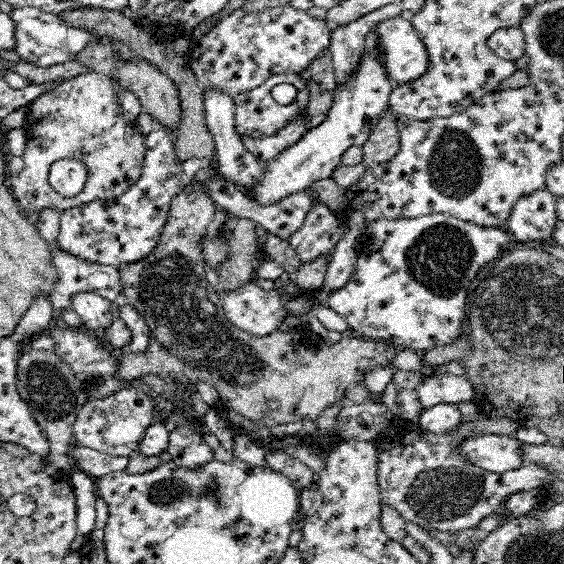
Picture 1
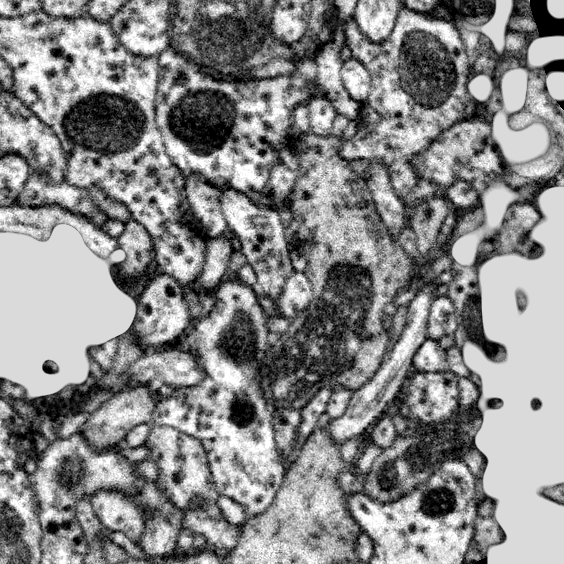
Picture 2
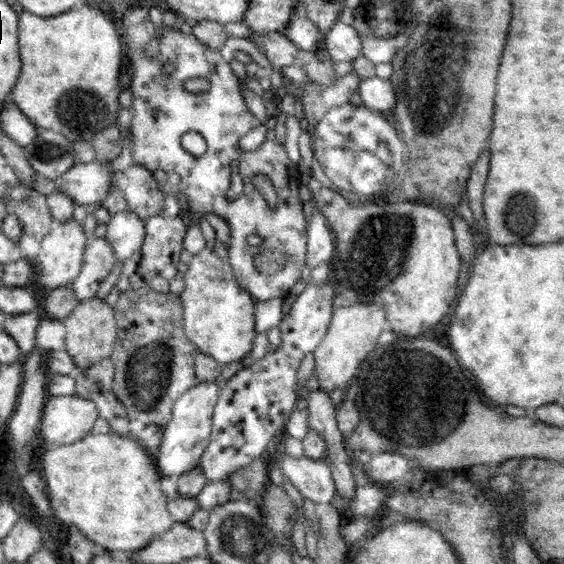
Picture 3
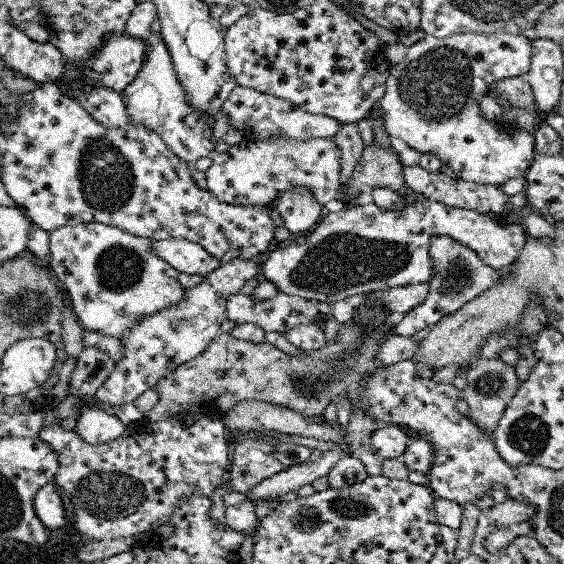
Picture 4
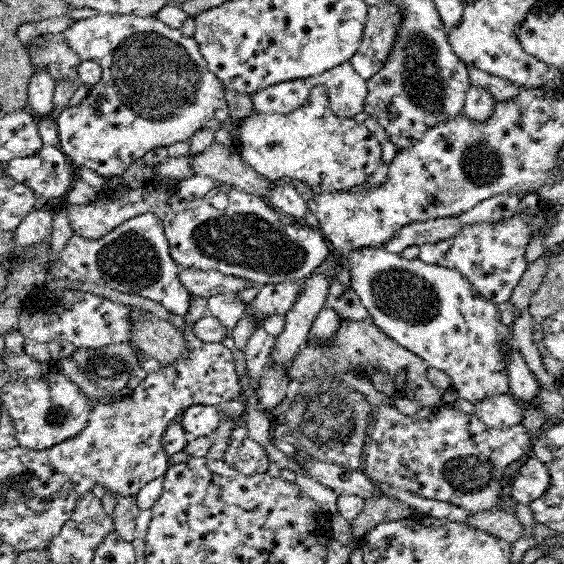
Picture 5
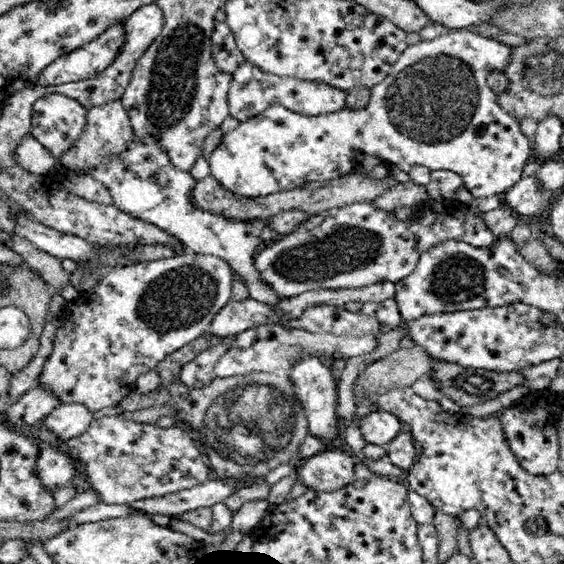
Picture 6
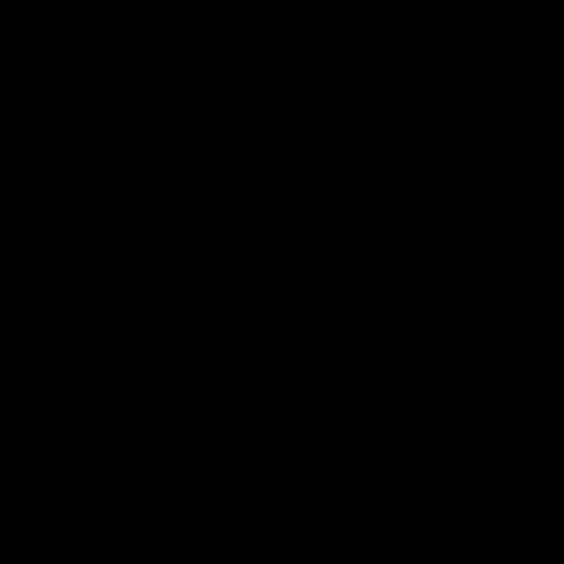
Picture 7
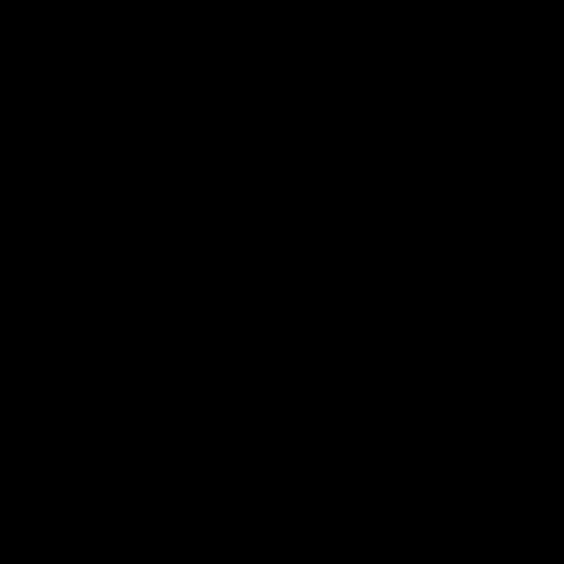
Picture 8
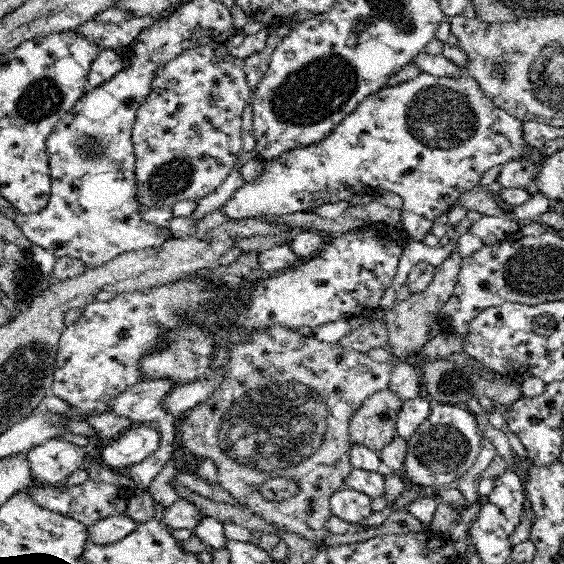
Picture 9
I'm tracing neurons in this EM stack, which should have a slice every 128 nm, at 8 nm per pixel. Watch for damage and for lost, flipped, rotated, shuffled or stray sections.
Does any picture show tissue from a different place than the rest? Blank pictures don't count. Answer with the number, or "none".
3

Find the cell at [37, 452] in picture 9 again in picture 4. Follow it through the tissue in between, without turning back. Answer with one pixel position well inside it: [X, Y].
[96, 427]

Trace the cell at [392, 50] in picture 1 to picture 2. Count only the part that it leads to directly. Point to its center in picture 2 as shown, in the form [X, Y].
[5, 181]

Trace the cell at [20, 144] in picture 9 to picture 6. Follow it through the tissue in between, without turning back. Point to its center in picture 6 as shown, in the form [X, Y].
[15, 49]

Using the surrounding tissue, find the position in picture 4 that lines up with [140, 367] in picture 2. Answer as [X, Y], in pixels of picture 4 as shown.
[346, 162]

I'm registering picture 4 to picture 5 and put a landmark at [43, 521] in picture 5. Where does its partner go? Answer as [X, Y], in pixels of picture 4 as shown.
[550, 539]

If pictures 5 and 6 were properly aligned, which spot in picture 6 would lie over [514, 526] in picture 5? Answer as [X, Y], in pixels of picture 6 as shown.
[56, 523]

